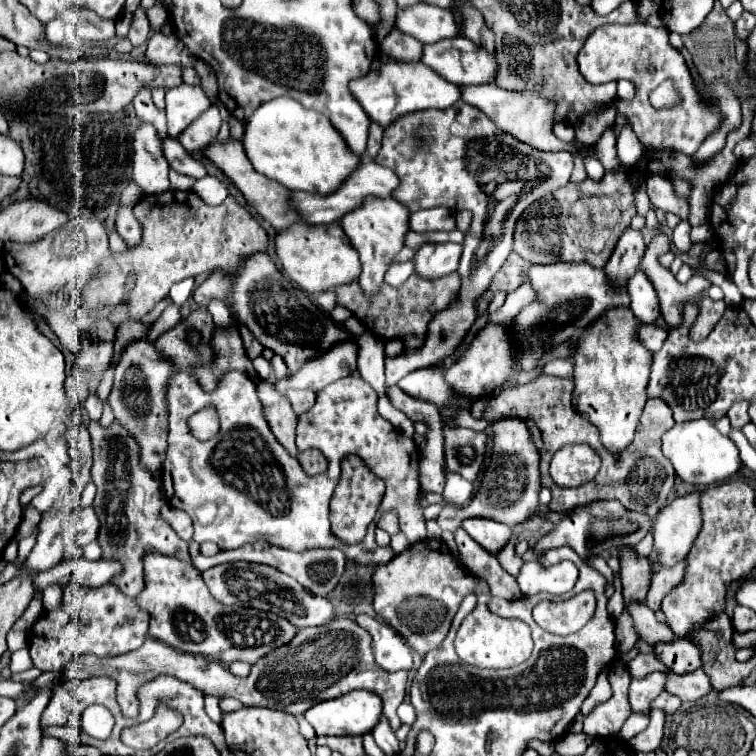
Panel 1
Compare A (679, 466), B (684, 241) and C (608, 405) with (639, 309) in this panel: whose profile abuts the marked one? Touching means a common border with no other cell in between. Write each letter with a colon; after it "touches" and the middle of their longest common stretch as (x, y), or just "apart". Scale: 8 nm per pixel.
A: apart
B: apart
C: touches (633, 313)

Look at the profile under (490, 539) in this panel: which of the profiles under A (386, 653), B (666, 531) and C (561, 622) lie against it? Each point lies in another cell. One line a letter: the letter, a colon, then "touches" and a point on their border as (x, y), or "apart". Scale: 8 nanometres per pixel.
A: apart
B: apart
C: apart

